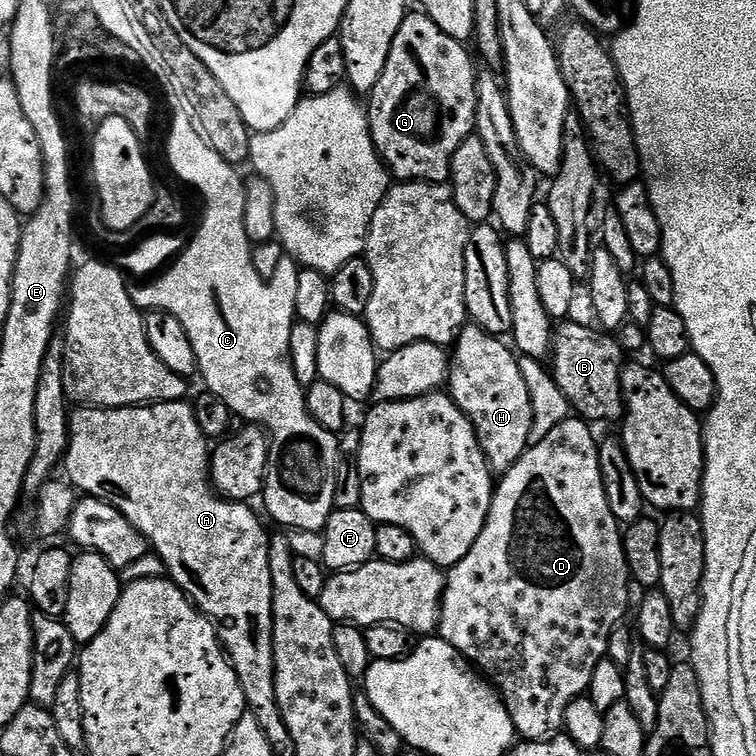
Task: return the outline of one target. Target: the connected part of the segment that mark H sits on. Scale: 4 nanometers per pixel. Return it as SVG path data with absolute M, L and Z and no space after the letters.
M471 322L465 323L450 352L450 367L446 381L447 395L451 396L452 401L468 417L473 431L476 432L476 441L480 444L480 450L488 460L489 468L496 474L503 474L514 467L518 458L530 446L528 439L532 425L532 403L530 390L526 390L526 378L522 378L517 353L504 343L503 339L490 335L486 329Z

